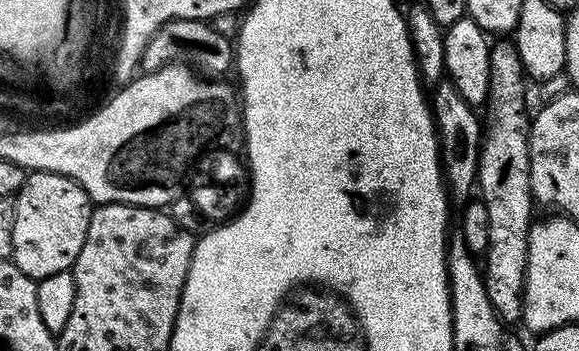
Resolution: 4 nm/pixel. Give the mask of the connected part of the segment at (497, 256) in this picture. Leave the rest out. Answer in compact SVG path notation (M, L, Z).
M499 40L491 46L490 52L490 92L485 103L485 111L487 110L487 120L485 116L485 127L483 130L482 143L479 148L479 170L477 179L477 194L481 201L485 204L485 212L489 212L489 248L485 255L485 269L483 270L483 283L485 284L485 292L489 292L489 304L493 304L493 308L497 312L497 316L504 324L518 323L523 317L523 289L525 288L525 280L527 279L527 253L529 252L529 236L531 235L531 227L533 225L533 217L531 218L531 206L533 207L533 199L531 196L531 153L529 152L529 136L531 135L531 118L527 114L527 86L529 87L529 79L527 73L523 71L521 64L521 56L515 50L514 43L509 40Z

